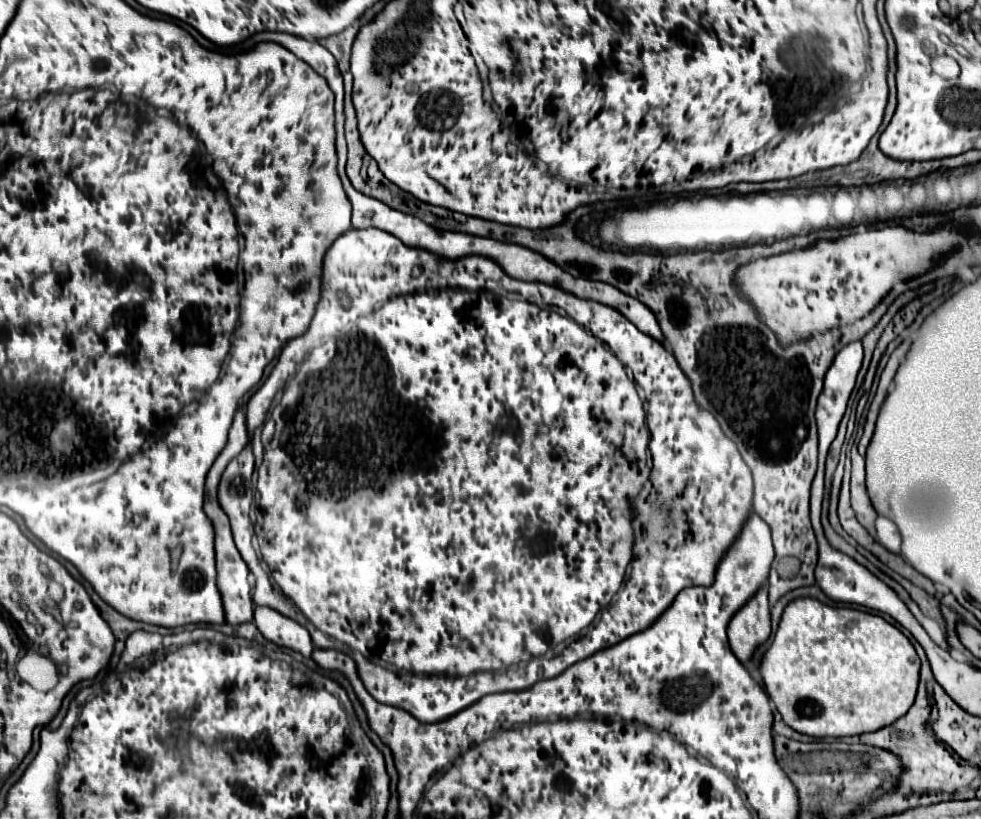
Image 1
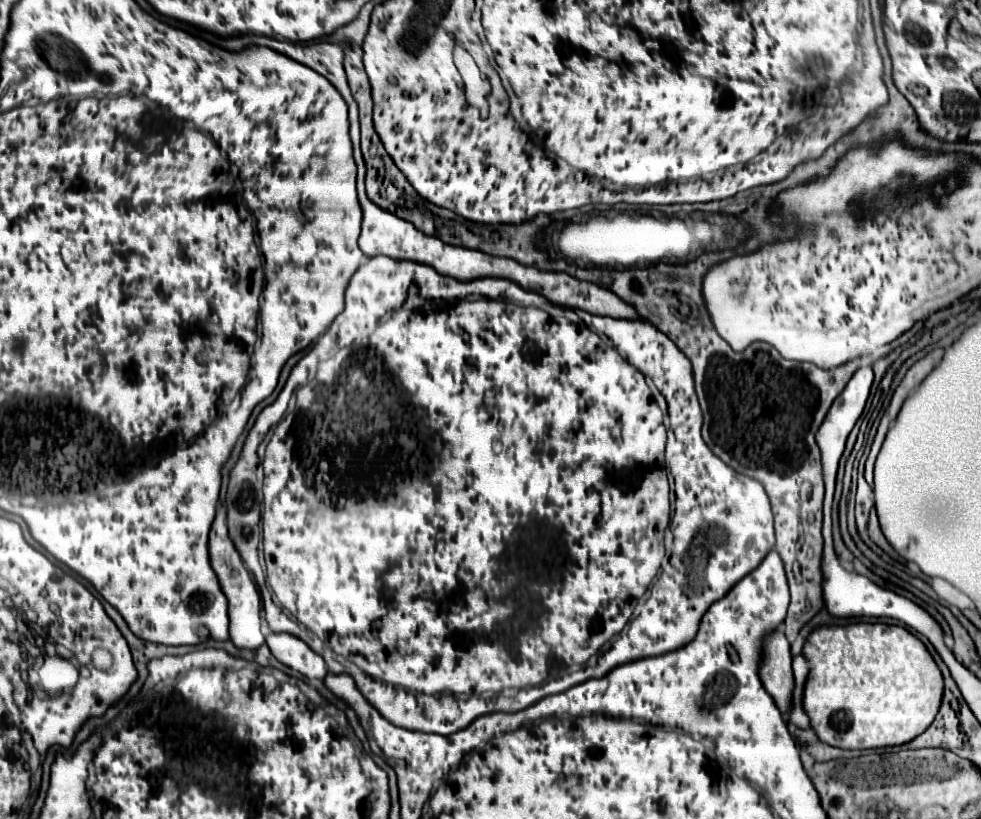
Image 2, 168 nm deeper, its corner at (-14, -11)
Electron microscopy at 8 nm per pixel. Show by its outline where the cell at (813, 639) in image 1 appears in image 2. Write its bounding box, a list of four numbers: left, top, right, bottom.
[804,622,944,750]

